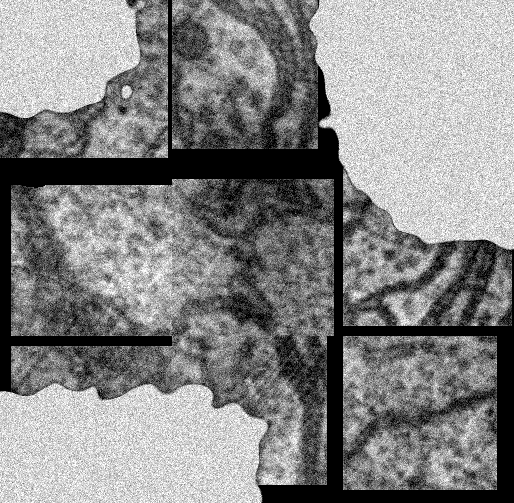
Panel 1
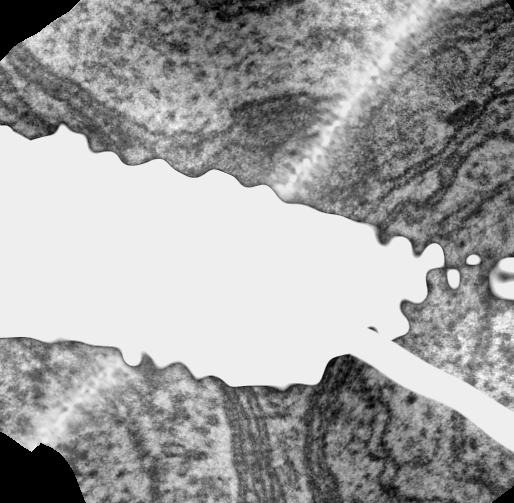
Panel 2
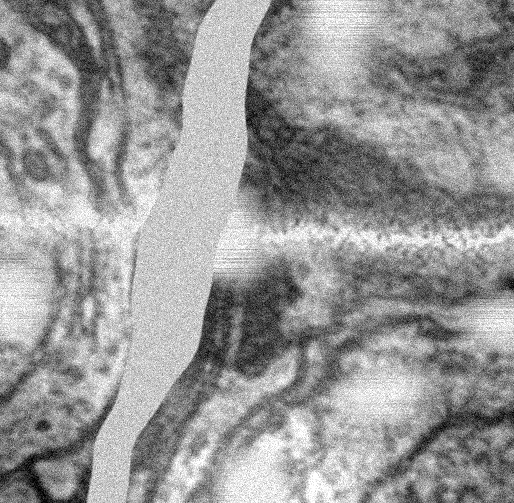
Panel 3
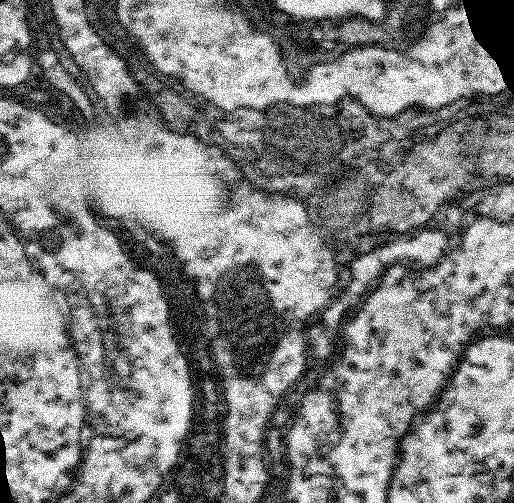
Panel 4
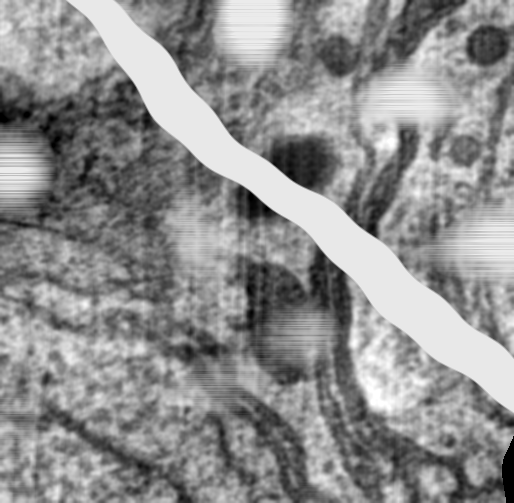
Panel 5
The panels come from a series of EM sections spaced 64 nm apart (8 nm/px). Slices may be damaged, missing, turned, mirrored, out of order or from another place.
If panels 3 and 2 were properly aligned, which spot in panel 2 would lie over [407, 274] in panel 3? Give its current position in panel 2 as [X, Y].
[374, 169]

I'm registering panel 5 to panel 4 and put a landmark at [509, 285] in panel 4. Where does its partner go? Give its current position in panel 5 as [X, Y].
[22, 380]

